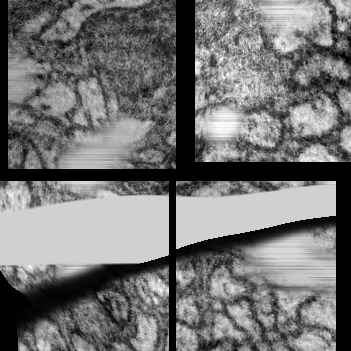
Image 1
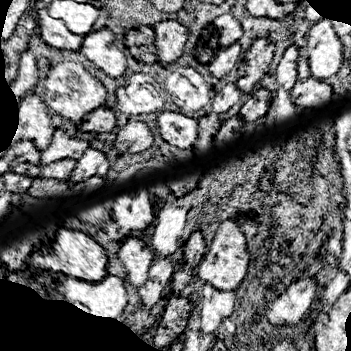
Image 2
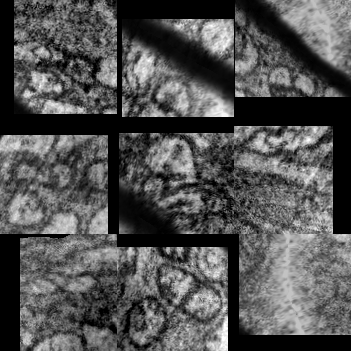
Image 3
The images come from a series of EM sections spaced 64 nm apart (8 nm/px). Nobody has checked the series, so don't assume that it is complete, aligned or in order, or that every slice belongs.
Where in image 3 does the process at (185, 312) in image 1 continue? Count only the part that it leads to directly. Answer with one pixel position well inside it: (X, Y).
(169, 92)

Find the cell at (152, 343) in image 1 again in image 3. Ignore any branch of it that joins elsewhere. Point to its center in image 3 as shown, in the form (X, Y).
(222, 341)

